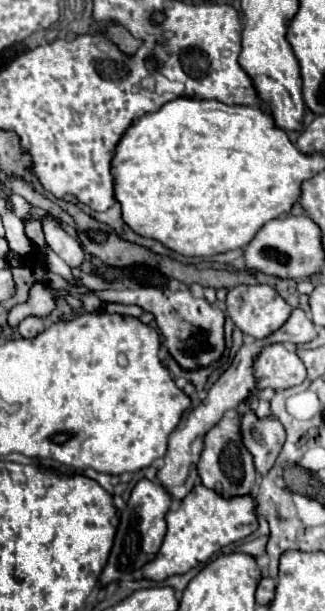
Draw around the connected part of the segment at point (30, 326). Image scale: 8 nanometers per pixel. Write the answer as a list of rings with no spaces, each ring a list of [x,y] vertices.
[[[27,317],[19,323],[19,333],[21,333],[21,337],[27,337],[27,339],[37,337],[43,329],[45,329],[45,325],[43,325],[41,317]]]

